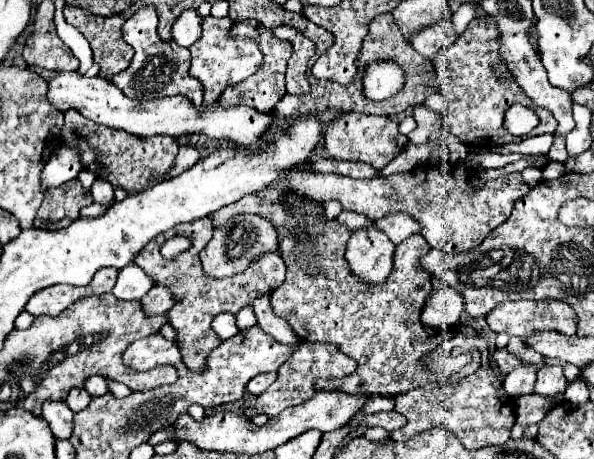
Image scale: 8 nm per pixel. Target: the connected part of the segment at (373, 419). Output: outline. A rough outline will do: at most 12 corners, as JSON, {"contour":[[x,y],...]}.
{"contour":[[360,410],[350,426],[380,426],[392,432],[406,418],[399,413],[364,414]]}

